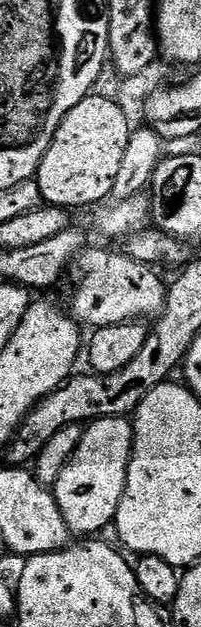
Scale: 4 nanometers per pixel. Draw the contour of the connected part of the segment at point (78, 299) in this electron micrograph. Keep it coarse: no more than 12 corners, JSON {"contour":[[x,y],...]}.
{"contour":[[87,248],[74,310],[90,328],[157,316],[167,283],[125,252]]}

